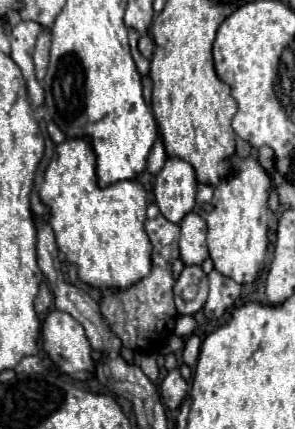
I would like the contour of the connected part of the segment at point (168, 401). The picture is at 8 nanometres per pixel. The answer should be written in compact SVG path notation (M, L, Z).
M171 370L167 374L167 378L163 380L161 384L161 398L163 398L163 404L169 408L169 410L177 410L181 400L185 398L187 394L187 382L181 378L179 370Z

